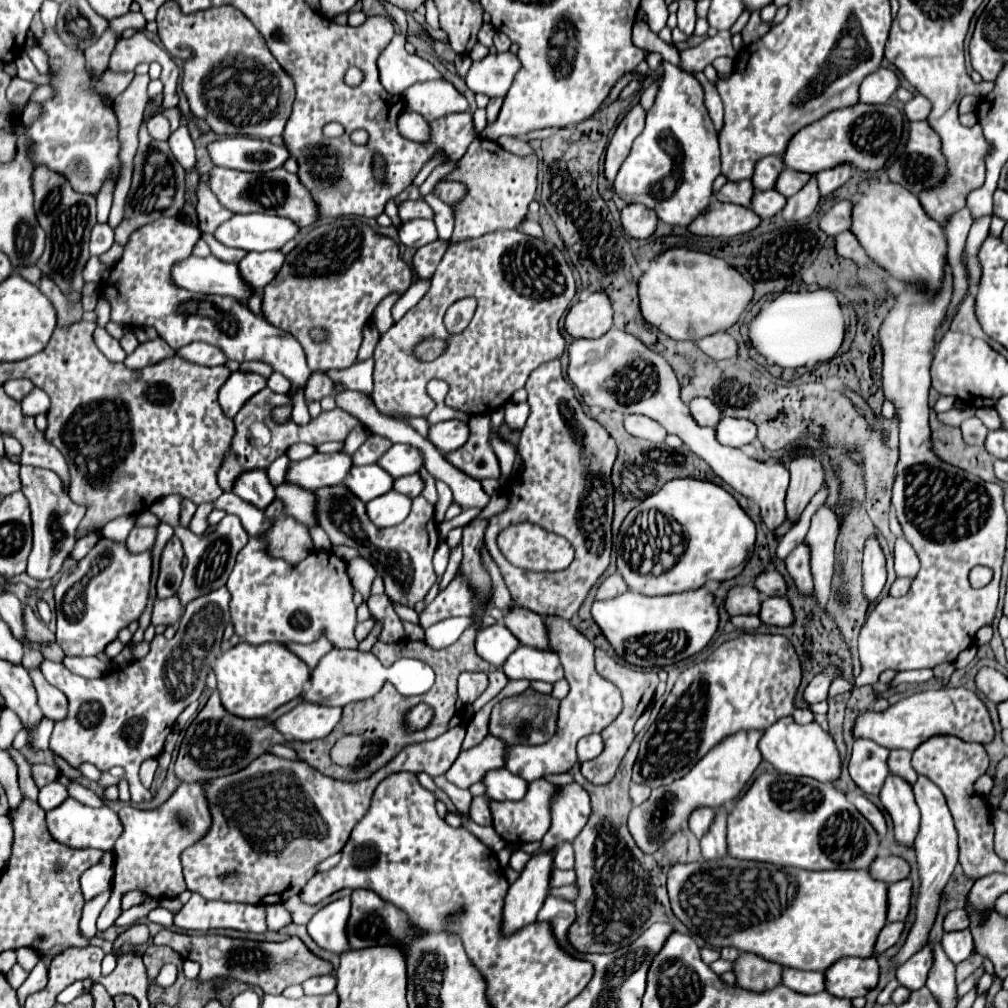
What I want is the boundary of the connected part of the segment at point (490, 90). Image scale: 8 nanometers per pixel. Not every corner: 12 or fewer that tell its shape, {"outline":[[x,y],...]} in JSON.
{"outline":[[516,54],[472,62],[472,92],[504,96],[520,62]]}

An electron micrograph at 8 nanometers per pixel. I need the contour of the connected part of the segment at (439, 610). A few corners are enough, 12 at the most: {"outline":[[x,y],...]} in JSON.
{"outline":[[456,578],[420,614],[420,626],[472,616],[478,598]]}

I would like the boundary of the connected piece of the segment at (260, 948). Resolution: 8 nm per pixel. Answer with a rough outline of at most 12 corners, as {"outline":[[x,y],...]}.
{"outline":[[160,930],[200,980],[264,994],[334,972],[298,936],[254,942]]}

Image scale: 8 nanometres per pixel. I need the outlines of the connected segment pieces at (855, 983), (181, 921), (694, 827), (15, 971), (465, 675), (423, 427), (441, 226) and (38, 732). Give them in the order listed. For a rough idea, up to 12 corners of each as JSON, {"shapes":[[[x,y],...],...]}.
{"shapes":[[[844,958],[826,986],[838,998],[866,996],[878,984],[876,958]],[[192,892],[184,930],[264,932],[264,906],[212,902]],[[712,808],[694,810],[688,822],[696,838],[706,836],[714,816]],[[16,962],[8,972],[12,988],[20,988],[28,972]],[[462,672],[458,698],[472,704],[488,686],[486,672]],[[402,416],[406,424],[410,424],[418,434],[428,438],[430,424],[424,416],[408,418]],[[432,198],[438,236],[448,240],[454,230],[452,208]],[[46,716],[32,726],[36,750],[48,748],[54,722]]]}

